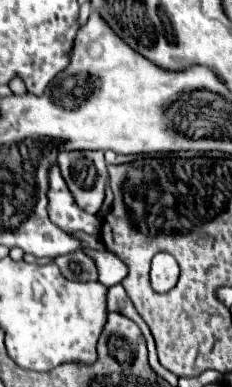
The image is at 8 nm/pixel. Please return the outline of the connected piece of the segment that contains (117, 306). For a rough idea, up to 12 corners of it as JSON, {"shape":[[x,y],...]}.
{"shape":[[112,286],[106,294],[110,312],[142,320],[126,296],[124,286]]}

